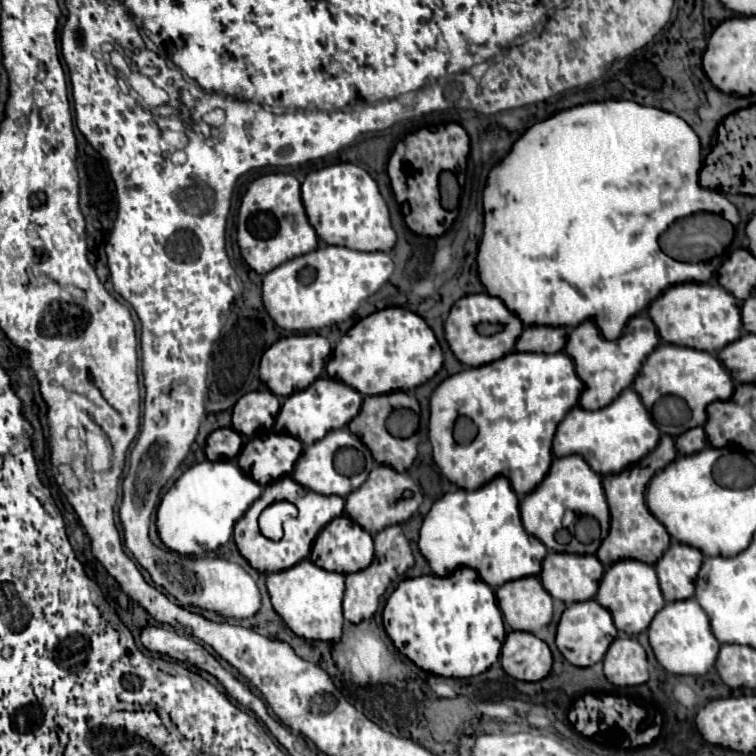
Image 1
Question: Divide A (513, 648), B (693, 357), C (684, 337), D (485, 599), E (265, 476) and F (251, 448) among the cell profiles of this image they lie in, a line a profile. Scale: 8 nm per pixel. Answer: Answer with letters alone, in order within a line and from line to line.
A
B
C
D
E F

